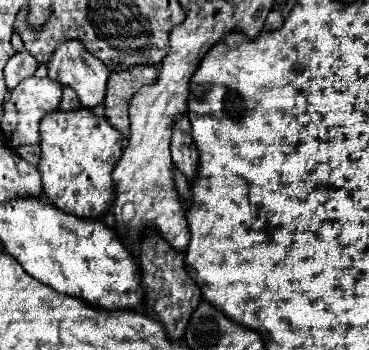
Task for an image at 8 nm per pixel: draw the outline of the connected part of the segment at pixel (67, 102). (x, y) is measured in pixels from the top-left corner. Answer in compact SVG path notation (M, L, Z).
M65 87L65 89L63 89L61 109L63 109L63 111L77 111L77 109L81 109L79 99L77 99L77 95L75 95L75 91L73 91L71 87Z

